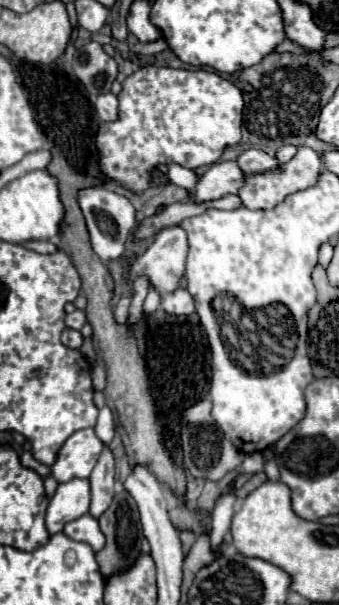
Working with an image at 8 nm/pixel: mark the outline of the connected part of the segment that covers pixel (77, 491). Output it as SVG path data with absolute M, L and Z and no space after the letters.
M72 479L72 481L60 483L46 509L48 531L52 535L60 533L68 521L88 513L88 507L90 507L90 481L88 479Z

